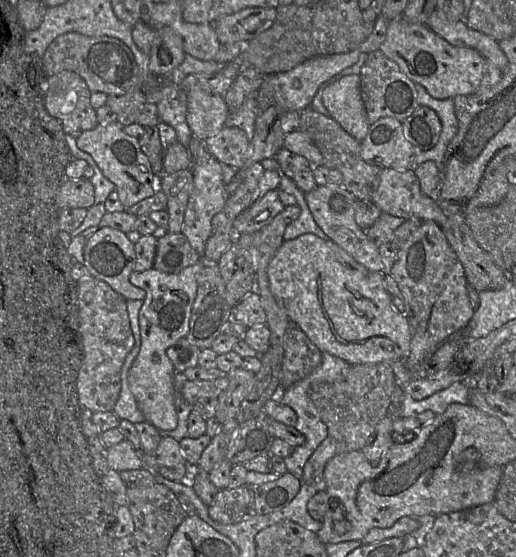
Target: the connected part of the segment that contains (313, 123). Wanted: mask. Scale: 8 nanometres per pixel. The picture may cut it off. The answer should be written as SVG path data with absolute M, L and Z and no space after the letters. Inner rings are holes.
M307 107L300 112L299 129L307 132L323 156L323 165L342 173L342 185L356 199L371 201L372 192L379 184L381 167L364 161L361 157L361 142L348 134L341 125L330 116L325 116Z

